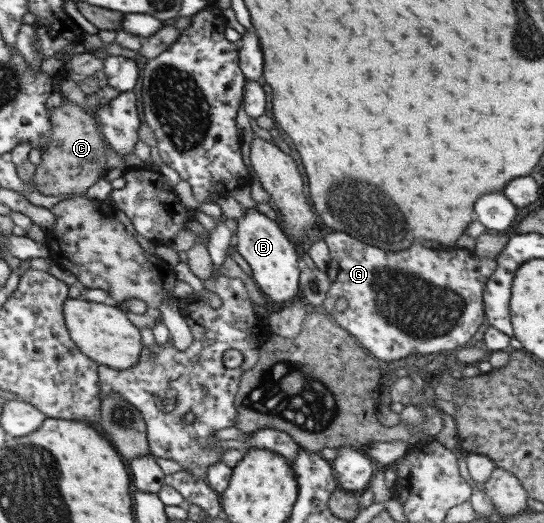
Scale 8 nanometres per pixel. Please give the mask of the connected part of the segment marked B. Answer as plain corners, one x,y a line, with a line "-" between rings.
251,206
246,207
246,213
238,220
236,236
238,239
236,249
251,267
255,283
258,284
259,290
269,298
269,302
276,307
281,303
292,301
300,293
300,257
296,253
296,247
288,239
288,235
282,231
282,227
275,220
260,213
257,207

